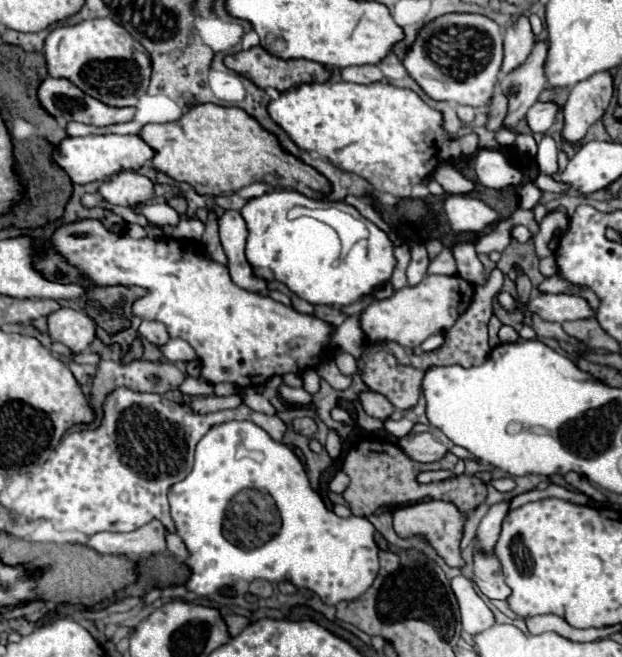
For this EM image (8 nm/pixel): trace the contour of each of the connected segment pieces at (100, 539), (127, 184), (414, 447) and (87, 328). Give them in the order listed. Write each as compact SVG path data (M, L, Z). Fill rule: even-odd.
M152 520L150 524L128 532L128 534L112 534L100 532L88 540L88 546L98 550L100 554L122 554L122 556L144 556L166 552L166 528L160 520Z
M120 172L108 182L102 182L98 192L110 204L132 208L154 196L154 182L138 172Z
M416 424L408 436L398 440L402 452L418 462L440 460L448 452L448 438L444 432L438 432L438 428L432 428L432 434L428 430L428 424Z
M60 308L48 316L48 332L52 340L62 342L74 354L84 352L96 340L96 324L88 314L74 308Z

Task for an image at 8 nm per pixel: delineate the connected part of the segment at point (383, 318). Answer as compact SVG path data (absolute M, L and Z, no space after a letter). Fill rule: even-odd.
M426 276L416 286L406 286L394 296L386 300L372 302L360 314L360 326L368 338L368 342L384 342L394 340L400 346L414 350L420 346L430 334L444 334L448 332L458 316L466 312L474 296L474 284L464 280L462 276Z

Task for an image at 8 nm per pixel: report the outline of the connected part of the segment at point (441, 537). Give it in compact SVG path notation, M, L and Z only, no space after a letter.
M426 500L426 502L414 502L408 506L398 506L392 510L392 522L394 530L400 538L412 538L412 536L422 536L434 550L436 554L452 568L464 568L464 560L460 556L460 538L462 538L462 526L464 526L466 516L458 512L458 508L450 502L440 502L440 500Z

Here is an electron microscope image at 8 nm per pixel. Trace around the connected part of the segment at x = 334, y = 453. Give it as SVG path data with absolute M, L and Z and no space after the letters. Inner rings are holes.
M328 432L328 442L326 442L326 448L330 450L330 458L332 460L336 460L338 456L340 456L340 448L342 448L342 444L340 444L340 438L338 438L338 434L336 432Z

